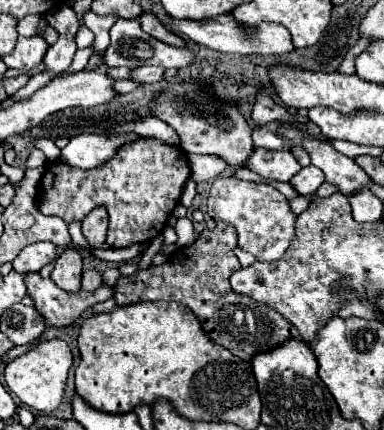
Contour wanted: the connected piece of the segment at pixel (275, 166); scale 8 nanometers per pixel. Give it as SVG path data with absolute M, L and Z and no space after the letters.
M256 148L250 156L248 168L262 178L288 182L294 174L300 172L298 160L288 150L268 150L268 148Z

